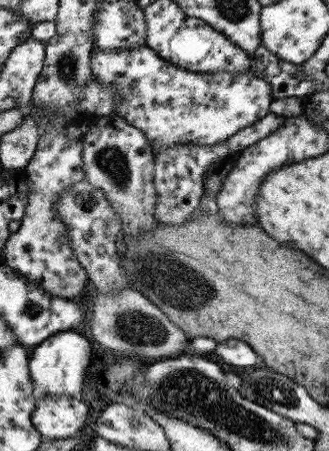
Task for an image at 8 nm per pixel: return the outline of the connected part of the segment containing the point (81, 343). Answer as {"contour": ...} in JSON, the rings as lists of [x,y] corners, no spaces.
{"contour":[[[62,331],[30,350],[31,361],[28,366],[31,368],[36,399],[51,394],[79,397],[79,393],[87,382],[87,367],[91,363],[91,343],[82,334],[76,331]]]}

